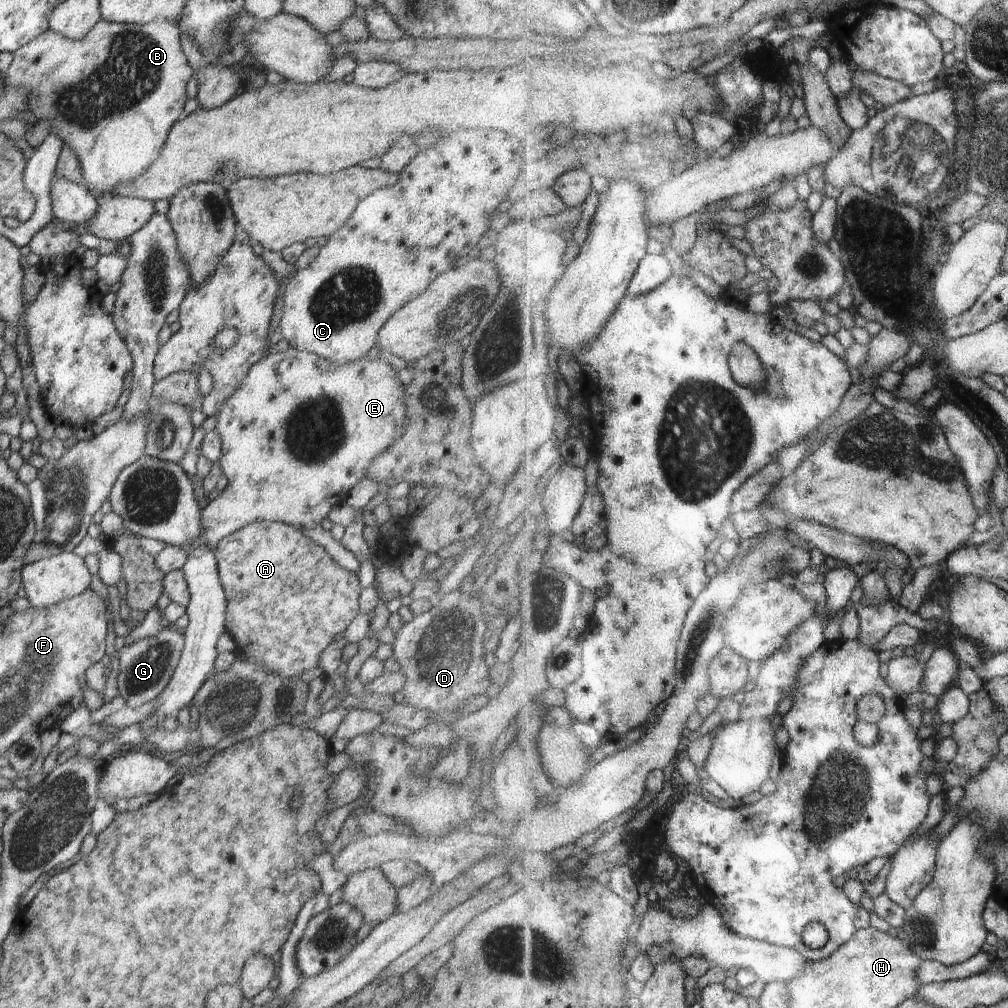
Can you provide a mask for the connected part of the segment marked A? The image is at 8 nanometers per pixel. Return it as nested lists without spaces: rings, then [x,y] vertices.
[[[279,521],[252,522],[251,524],[240,528],[238,531],[232,532],[223,540],[220,540],[220,543],[216,546],[214,552],[219,579],[225,594],[225,599],[227,600],[225,630],[232,635],[237,646],[236,652],[241,659],[262,664],[270,673],[274,673],[285,679],[290,679],[292,677],[299,678],[304,671],[311,671],[312,669],[320,670],[317,666],[320,653],[330,646],[334,635],[338,632],[344,632],[360,613],[358,603],[363,588],[360,586],[356,573],[351,573],[340,567],[340,565],[330,557],[323,546],[319,546],[310,538],[304,536],[302,531],[298,531],[292,526],[283,524]]]

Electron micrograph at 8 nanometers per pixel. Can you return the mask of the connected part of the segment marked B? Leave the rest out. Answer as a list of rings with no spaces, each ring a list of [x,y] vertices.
[[[100,19],[86,36],[81,39],[72,40],[63,37],[61,34],[54,32],[52,29],[45,30],[32,40],[29,40],[24,46],[13,52],[13,60],[4,73],[4,84],[19,89],[24,87],[27,90],[29,98],[29,110],[39,119],[50,120],[51,131],[62,139],[64,145],[68,145],[72,152],[79,158],[82,174],[85,178],[87,190],[98,198],[98,202],[111,194],[111,190],[120,184],[133,181],[140,176],[164,150],[165,140],[172,128],[172,125],[180,118],[182,114],[186,97],[186,84],[194,77],[194,72],[188,61],[186,61],[182,46],[180,45],[181,30],[176,22],[166,21],[164,19],[154,20],[145,25],[137,25],[130,23],[113,23],[104,19]]]

